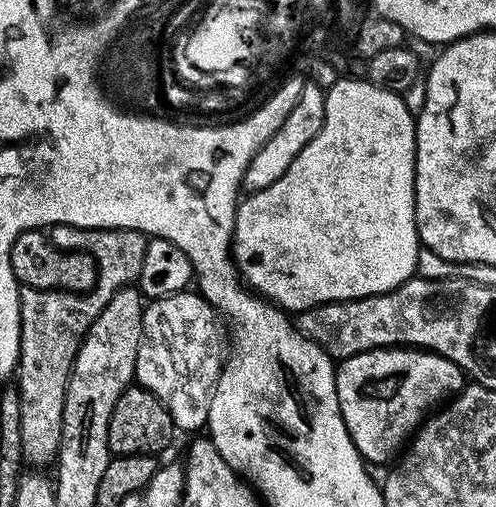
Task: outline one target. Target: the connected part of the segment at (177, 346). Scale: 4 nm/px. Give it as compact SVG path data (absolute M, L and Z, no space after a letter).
M183 291L155 297L144 311L134 381L164 403L167 413L172 415L175 430L203 428L227 356L227 326L201 293Z

